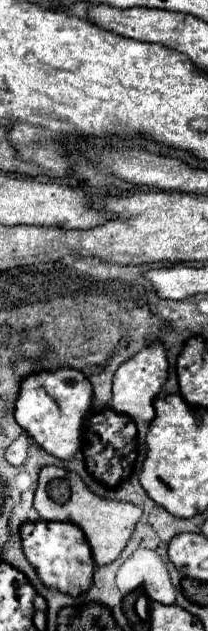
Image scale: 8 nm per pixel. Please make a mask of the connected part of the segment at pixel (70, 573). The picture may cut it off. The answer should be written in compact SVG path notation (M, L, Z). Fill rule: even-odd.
M33 521L23 523L21 541L27 561L35 567L39 579L53 589L59 589L69 595L79 595L89 589L93 579L95 561L91 557L91 547L83 531L69 521Z

